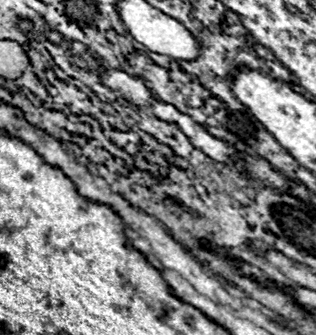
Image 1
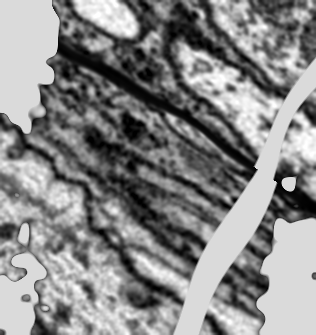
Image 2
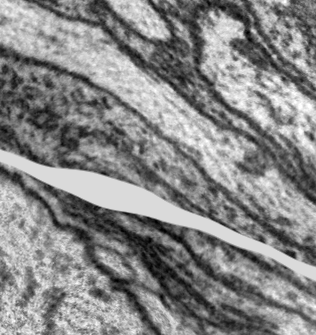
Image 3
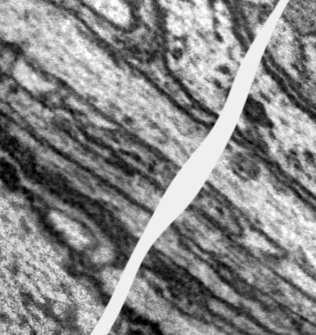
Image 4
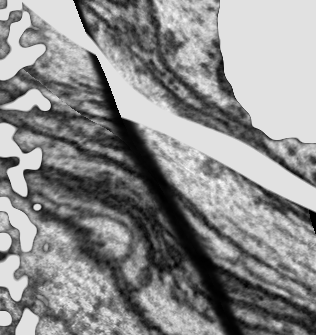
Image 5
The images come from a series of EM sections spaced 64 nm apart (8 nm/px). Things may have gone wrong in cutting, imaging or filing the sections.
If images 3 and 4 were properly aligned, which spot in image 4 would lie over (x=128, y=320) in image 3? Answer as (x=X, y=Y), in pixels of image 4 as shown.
(x=95, y=296)

